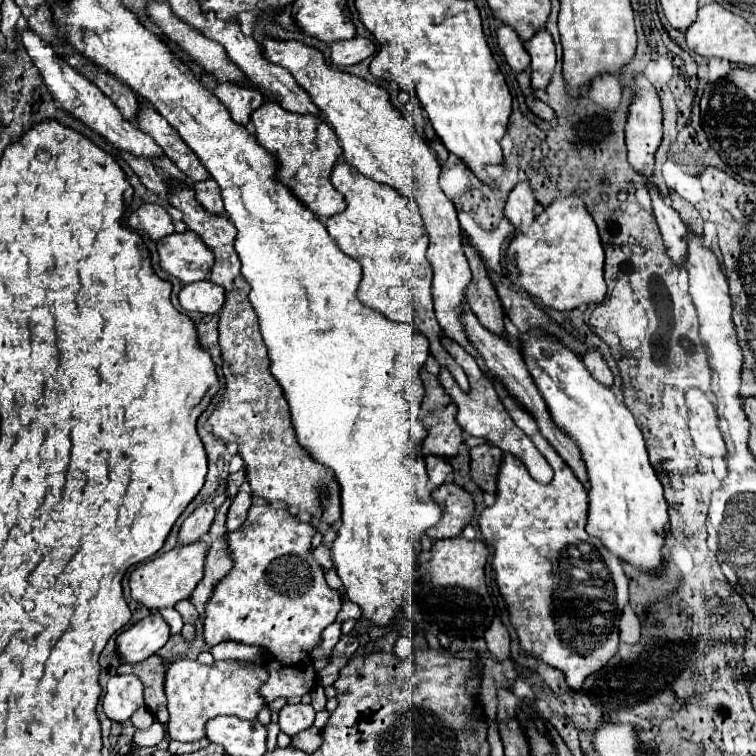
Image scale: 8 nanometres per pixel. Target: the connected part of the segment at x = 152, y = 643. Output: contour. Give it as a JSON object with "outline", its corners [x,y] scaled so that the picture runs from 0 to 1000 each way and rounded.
{"outline":[[[202,811],[155,840],[155,866],[163,877],[184,877],[208,864],[224,845],[224,827]]]}

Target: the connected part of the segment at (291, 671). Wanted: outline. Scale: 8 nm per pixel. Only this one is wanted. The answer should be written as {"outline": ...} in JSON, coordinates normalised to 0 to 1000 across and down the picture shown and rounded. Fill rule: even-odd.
{"outline":[[[335,668],[329,673],[327,689],[319,700],[303,705],[303,726],[306,737],[311,742],[308,753],[300,763],[295,763],[276,798],[274,798],[274,813],[269,821],[269,843],[276,856],[290,853],[295,848],[316,848],[324,853],[340,853],[353,858],[364,872],[353,877],[356,898],[343,909],[343,919],[351,925],[351,933],[358,927],[374,922],[401,922],[409,917],[421,893],[414,874],[409,874],[409,864],[414,856],[425,851],[425,835],[438,827],[451,808],[451,790],[448,782],[438,779],[430,771],[430,755],[427,750],[414,739],[411,734],[411,710],[417,708],[417,697],[409,692],[398,692],[393,684],[388,684],[380,673],[364,673],[361,668]]]}

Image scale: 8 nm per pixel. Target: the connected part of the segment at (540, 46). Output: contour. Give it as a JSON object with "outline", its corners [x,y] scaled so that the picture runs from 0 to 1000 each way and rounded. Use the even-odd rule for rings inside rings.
{"outline":[[[713,38],[700,54],[694,54],[694,65],[702,73],[702,115],[721,118],[729,107],[734,91],[734,57],[726,41]]]}

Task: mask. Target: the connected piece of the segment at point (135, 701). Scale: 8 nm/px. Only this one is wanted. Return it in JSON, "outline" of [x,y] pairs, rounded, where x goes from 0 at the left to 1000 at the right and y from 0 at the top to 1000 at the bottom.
{"outline":[[[149,893],[136,919],[136,938],[147,954],[168,954],[189,933],[189,903],[181,893]]]}

